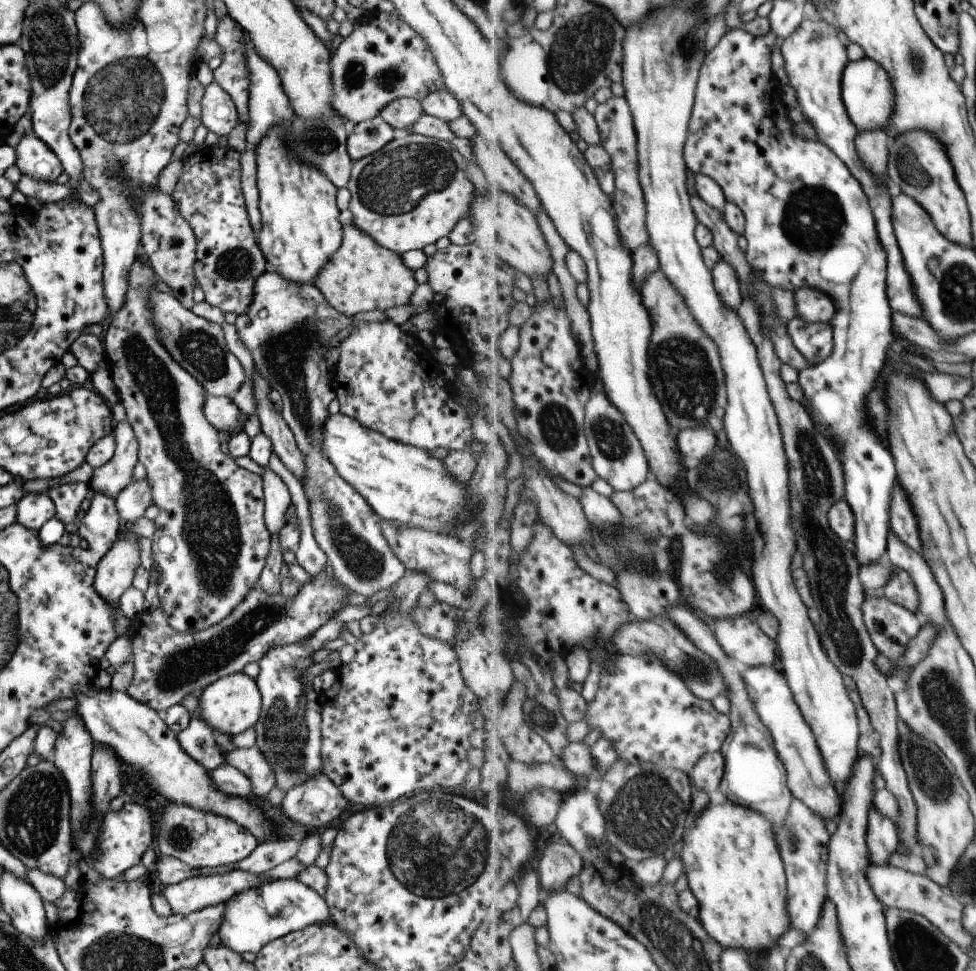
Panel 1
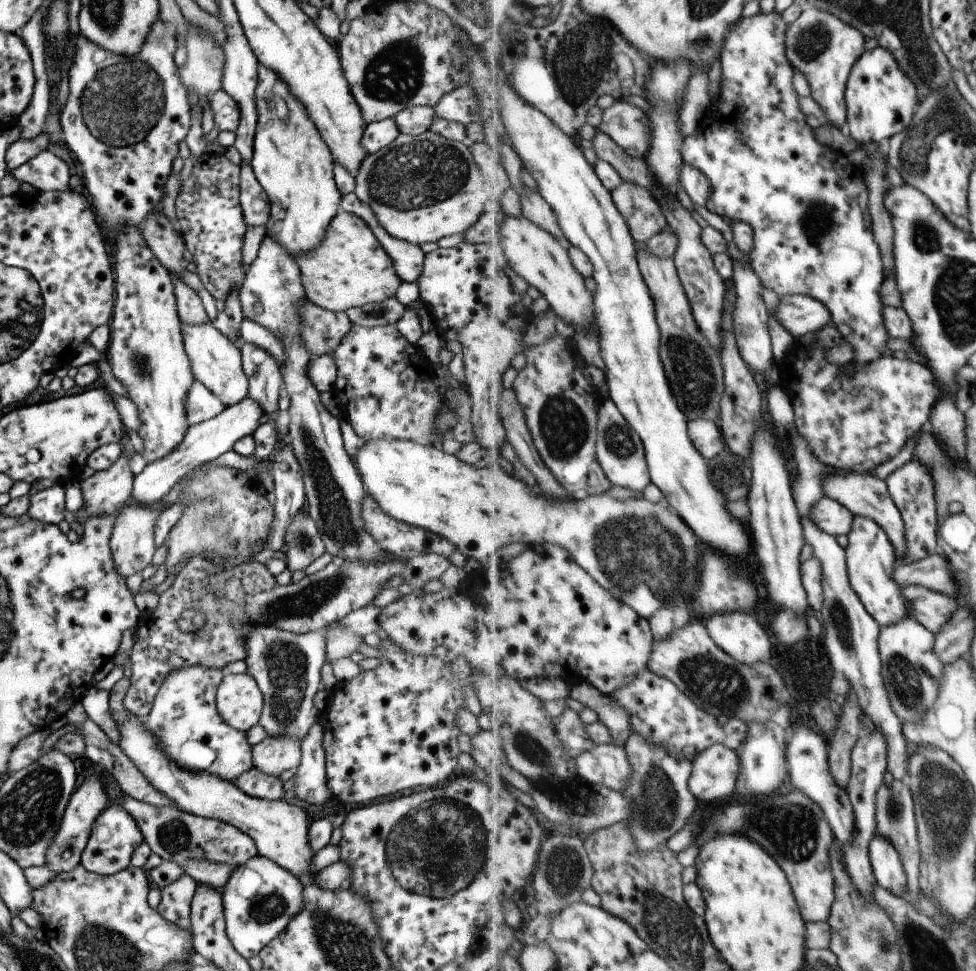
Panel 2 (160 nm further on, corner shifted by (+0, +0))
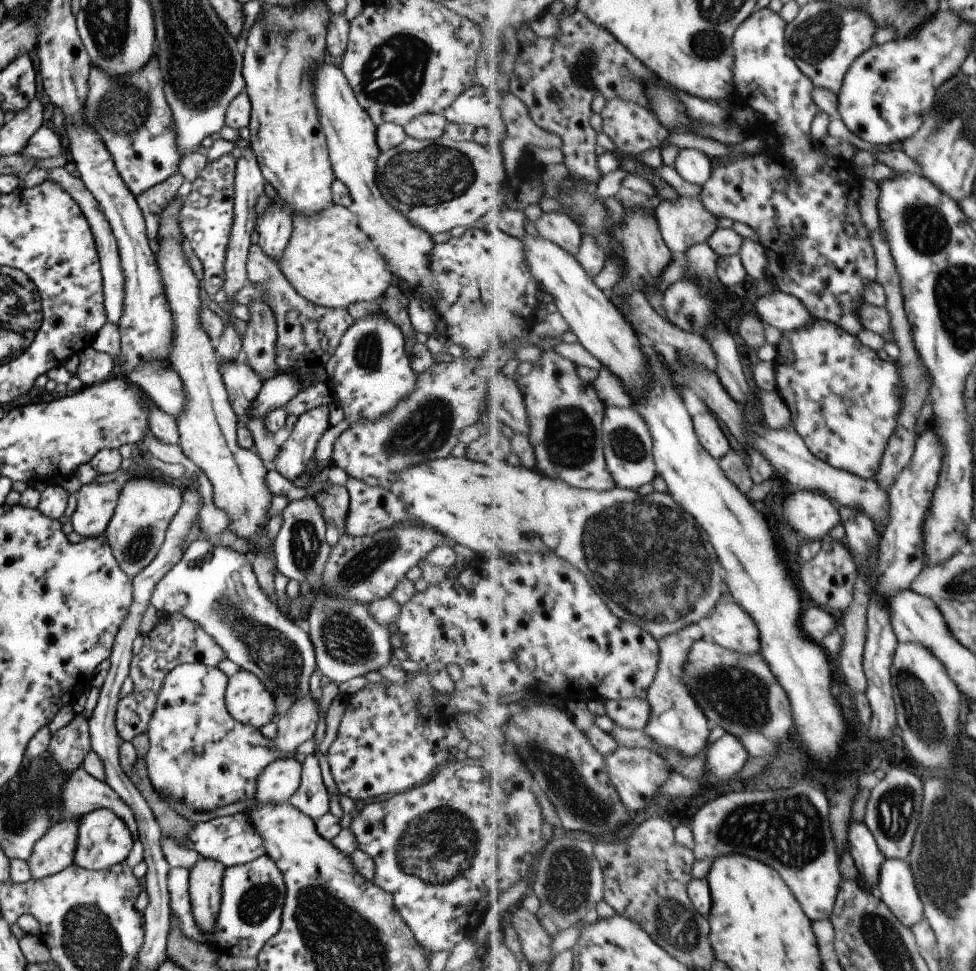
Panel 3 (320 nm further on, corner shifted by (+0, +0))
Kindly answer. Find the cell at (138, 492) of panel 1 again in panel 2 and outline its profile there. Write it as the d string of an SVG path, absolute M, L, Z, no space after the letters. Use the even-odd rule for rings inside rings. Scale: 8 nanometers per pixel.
M247 396L237 404L225 407L214 418L189 426L185 432L185 438L175 450L165 454L165 458L161 458L161 460L148 463L139 474L134 476L131 486L131 499L135 500L133 504L149 508L151 503L157 502L166 495L178 482L178 479L187 474L189 470L218 458L232 449L237 440L243 436L251 435L258 428L259 418L263 415L261 408L257 408L257 406L259 404L255 404Z

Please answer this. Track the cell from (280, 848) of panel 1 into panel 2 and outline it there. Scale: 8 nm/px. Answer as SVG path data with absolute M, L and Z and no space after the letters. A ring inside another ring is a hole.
M187 860L180 865L191 884L205 884L220 890L225 886L229 874L235 870L235 864L213 863L203 860Z

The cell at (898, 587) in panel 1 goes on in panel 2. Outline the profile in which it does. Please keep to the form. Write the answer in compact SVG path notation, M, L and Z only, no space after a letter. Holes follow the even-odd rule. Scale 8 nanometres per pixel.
M905 586L901 590L907 604L911 604L909 608L912 618L934 634L939 634L941 628L948 624L953 614L959 610L959 602L955 598L949 598L925 586Z

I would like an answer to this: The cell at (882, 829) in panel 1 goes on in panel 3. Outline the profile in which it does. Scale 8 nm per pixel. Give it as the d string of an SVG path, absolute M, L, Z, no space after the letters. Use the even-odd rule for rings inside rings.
M885 858L881 864L879 897L907 928L913 928L926 916L912 866L909 861L895 858Z

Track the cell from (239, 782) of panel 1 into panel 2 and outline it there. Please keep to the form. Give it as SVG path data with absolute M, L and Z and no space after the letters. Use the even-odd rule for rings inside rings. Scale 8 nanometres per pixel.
M253 767L241 772L233 780L233 784L240 792L248 796L266 800L283 799L283 792L287 788L287 785L282 784L278 777L267 776Z

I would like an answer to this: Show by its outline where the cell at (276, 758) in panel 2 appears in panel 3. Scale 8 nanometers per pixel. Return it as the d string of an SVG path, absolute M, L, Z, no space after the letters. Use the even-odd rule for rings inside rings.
M309 693L305 694L301 700L293 702L289 710L275 719L275 738L271 740L271 746L283 756L299 757L297 746L312 738L315 728L317 728L317 708L315 702L311 700Z

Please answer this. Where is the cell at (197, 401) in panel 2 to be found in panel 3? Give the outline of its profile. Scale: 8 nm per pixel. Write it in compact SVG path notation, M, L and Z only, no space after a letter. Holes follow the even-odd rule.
M153 360L153 364L139 364L137 370L124 376L137 384L145 395L165 414L177 420L185 406L183 384L167 360Z

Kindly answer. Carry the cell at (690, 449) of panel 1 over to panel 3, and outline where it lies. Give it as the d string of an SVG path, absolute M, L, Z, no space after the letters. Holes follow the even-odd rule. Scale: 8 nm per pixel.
M707 412L707 414L695 416L693 422L697 428L697 436L701 436L701 444L705 444L705 448L711 456L721 460L731 450L731 444L727 440L725 432L721 430L719 420L711 412Z

